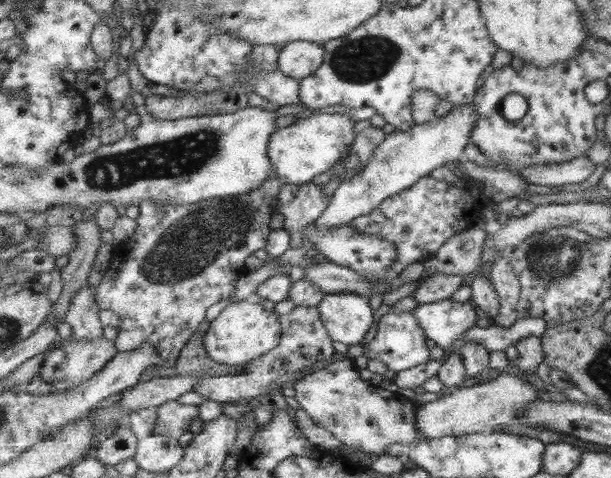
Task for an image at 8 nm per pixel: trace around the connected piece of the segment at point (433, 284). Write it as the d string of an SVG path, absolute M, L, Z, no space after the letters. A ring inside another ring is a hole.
M437 272L427 277L411 294L419 304L441 302L453 297L457 289L463 287L467 274L449 275Z

